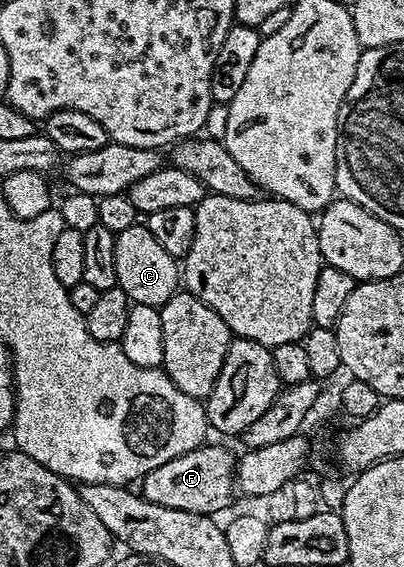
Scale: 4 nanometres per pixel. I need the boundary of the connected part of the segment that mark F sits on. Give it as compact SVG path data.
M203 444L183 456L175 456L175 460L167 460L167 464L159 464L159 468L147 472L139 482L141 497L151 500L151 504L163 504L163 508L208 515L231 504L237 473L235 454L221 446L209 445Z

